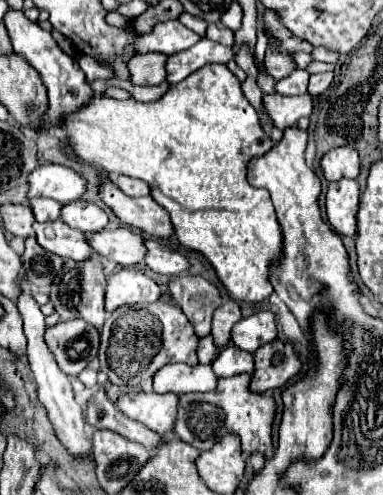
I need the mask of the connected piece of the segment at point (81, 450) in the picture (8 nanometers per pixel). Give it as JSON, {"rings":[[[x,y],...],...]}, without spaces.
{"rings":[[[20,280],[20,282],[22,282],[22,298],[18,298],[16,304],[18,304],[18,310],[20,310],[22,320],[24,320],[24,334],[26,334],[26,340],[28,340],[26,356],[28,356],[30,368],[34,372],[34,380],[38,384],[38,398],[44,404],[48,420],[52,422],[52,428],[54,428],[58,440],[62,442],[62,446],[66,448],[66,452],[72,454],[74,458],[80,458],[80,460],[88,458],[90,452],[92,452],[92,444],[88,442],[88,436],[84,432],[84,410],[74,400],[70,378],[58,370],[58,364],[54,362],[54,356],[46,350],[44,314],[40,312],[40,306],[32,300],[30,284],[26,280]]]}

